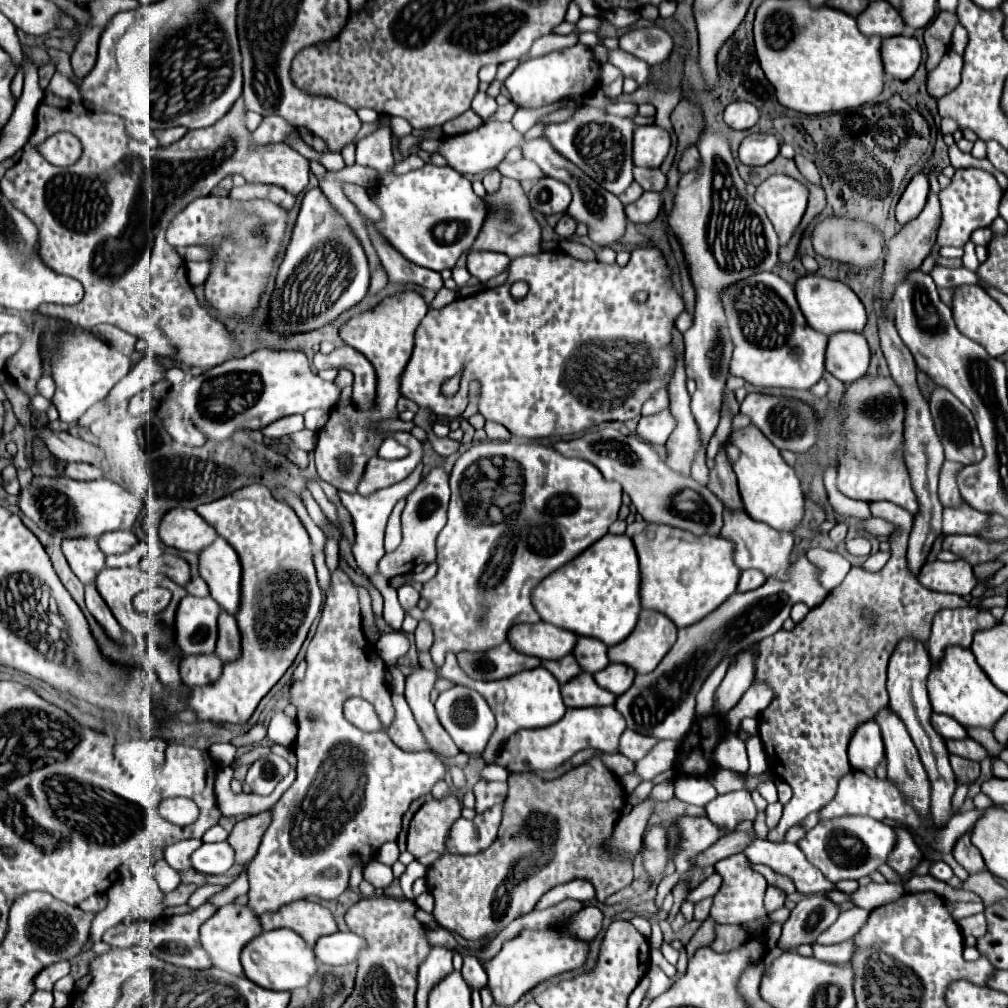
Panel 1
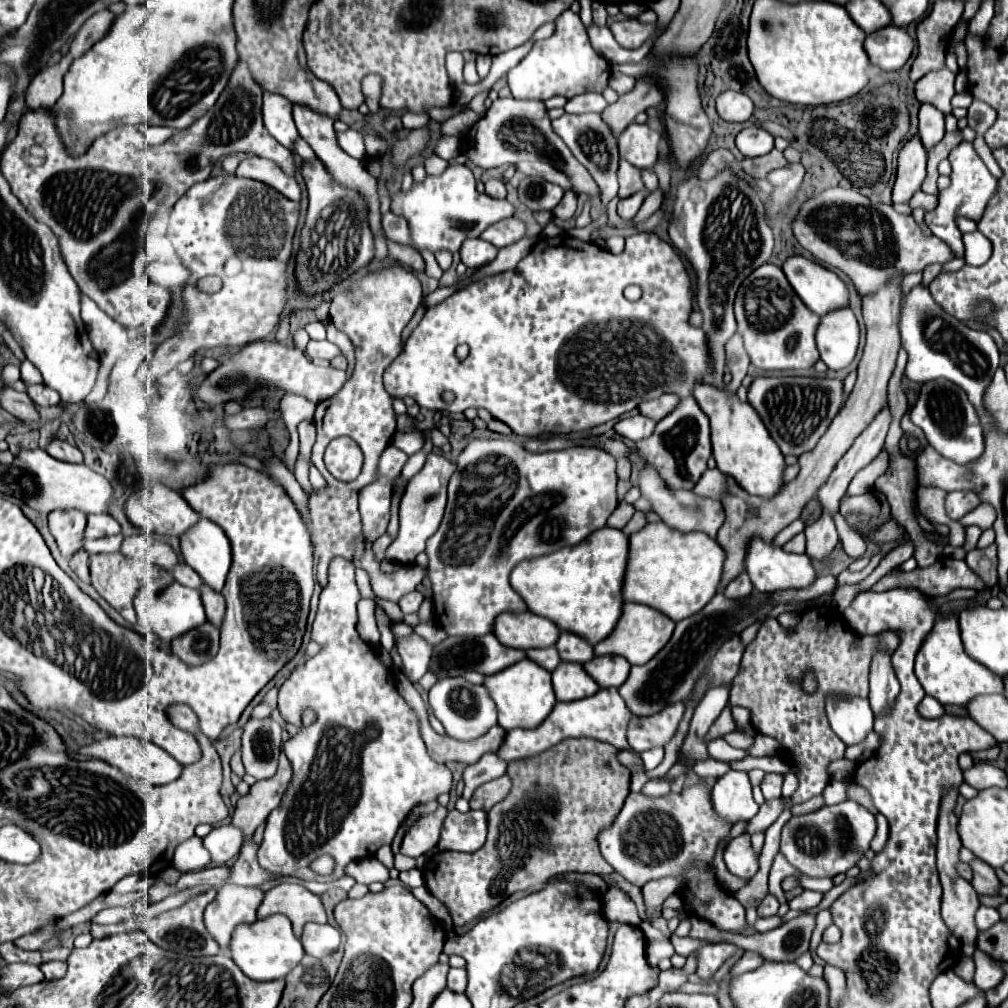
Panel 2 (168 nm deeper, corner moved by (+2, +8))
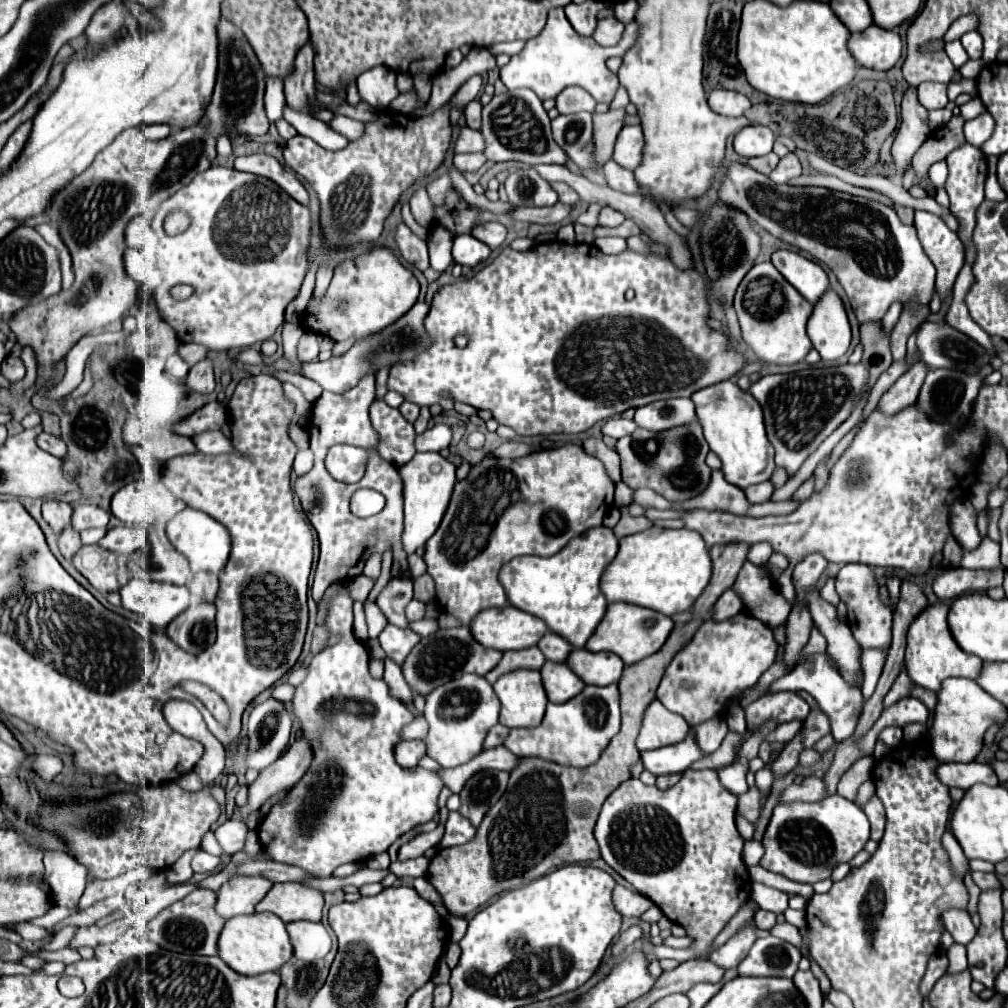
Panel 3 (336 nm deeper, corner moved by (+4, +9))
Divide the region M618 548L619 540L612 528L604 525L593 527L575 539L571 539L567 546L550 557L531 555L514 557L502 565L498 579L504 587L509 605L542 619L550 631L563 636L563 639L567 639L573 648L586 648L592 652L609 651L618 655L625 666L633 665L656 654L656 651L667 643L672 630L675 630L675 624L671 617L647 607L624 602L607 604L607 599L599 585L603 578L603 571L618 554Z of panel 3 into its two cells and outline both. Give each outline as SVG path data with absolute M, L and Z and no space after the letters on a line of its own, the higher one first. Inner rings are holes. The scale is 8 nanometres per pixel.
M604 525L593 527L575 539L571 539L567 546L550 557L531 555L514 557L502 565L498 579L504 587L509 605L542 619L550 631L563 636L563 639L567 639L573 648L582 649L585 648L588 639L591 639L591 635L595 634L596 627L603 622L604 614L607 614L607 599L599 585L603 578L603 571L618 554L618 548L619 540L612 528Z
M614 602L607 604L607 614L604 614L603 622L596 627L595 634L588 639L585 648L592 652L609 651L618 655L625 666L633 665L656 654L667 643L672 630L675 630L675 624L671 617L659 611L631 603Z

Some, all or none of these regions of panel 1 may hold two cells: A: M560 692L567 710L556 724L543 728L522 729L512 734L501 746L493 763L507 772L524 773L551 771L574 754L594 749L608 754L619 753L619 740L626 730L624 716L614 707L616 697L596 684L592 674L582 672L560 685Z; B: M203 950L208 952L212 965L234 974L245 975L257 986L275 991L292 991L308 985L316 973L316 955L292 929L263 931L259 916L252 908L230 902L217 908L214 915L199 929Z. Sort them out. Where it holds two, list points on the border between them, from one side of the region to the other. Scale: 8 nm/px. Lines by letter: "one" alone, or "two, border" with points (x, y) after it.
A: two, border (612, 705), (589, 706), (567, 708)
B: two, border (263, 931), (258, 933), (241, 950), (239, 959), (244, 974)

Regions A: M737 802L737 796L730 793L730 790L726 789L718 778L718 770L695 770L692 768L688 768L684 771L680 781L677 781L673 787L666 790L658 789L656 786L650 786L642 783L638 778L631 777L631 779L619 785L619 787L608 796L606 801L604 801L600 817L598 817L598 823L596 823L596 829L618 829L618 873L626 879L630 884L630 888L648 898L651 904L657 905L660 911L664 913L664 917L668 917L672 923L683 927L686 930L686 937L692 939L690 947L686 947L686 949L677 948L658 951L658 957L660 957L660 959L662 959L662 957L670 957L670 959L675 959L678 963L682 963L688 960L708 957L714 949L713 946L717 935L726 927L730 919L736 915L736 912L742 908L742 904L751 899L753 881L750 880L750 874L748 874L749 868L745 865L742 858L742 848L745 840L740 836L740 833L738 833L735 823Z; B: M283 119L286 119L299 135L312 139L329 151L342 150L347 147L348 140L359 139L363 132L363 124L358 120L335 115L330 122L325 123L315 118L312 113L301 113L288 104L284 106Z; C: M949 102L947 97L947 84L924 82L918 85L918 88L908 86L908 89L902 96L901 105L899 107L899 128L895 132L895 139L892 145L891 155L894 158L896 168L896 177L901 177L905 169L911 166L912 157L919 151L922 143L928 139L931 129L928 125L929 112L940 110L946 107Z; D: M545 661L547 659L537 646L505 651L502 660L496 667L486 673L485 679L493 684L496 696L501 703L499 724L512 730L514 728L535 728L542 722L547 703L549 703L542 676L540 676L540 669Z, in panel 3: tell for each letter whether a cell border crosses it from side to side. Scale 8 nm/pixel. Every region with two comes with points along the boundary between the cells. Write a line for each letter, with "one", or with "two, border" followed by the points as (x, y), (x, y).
A: one
B: two, border (326, 124), (338, 132), (349, 139)
C: two, border (917, 88), (916, 97), (928, 112)
D: two, border (539, 670), (517, 668), (504, 672), (492, 683)

